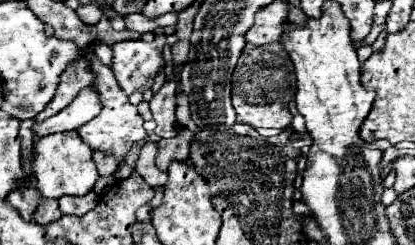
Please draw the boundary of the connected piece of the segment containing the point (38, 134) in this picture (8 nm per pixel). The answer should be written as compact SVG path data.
M89 86L83 92L79 92L79 96L67 108L57 112L55 116L51 116L43 122L33 122L31 132L35 138L43 138L43 136L49 136L55 132L77 130L87 120L95 118L99 110L101 110L99 96L95 96L95 92L91 92L91 86Z

